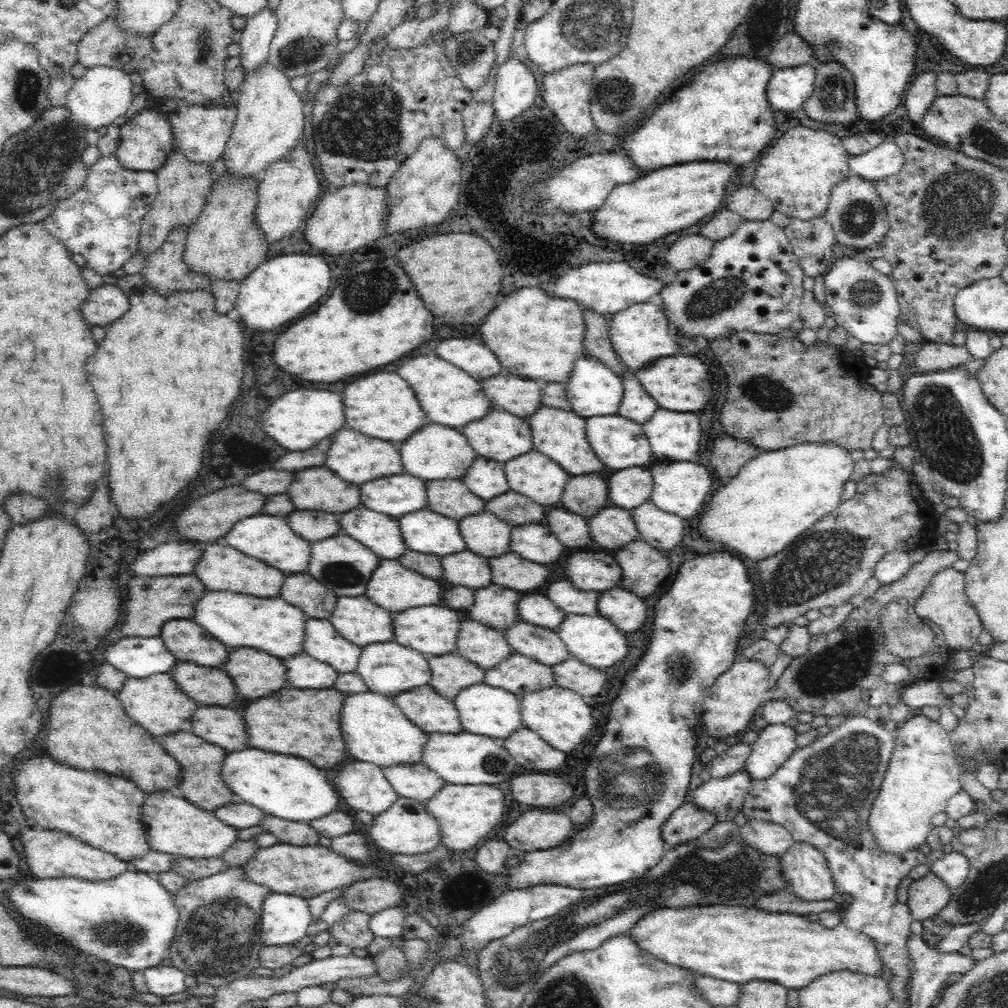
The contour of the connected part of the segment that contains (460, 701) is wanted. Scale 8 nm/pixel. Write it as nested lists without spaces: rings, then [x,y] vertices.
[[[484,682],[473,684],[463,688],[452,701],[464,732],[500,742],[523,726],[518,697],[503,688],[494,688]]]

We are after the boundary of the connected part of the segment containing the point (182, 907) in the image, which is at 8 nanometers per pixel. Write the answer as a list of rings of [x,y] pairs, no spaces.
[[[239,867],[226,869],[180,888],[172,895],[179,914],[179,921],[167,951],[167,956],[172,959],[172,966],[181,970],[184,976],[194,976],[197,984],[209,984],[214,988],[245,978],[261,967],[258,964],[258,953],[263,944],[259,938],[259,920],[262,901],[268,894],[272,894],[268,889],[244,881]]]

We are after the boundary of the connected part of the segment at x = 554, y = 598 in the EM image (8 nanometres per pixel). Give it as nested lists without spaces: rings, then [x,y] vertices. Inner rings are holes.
[[[569,580],[554,582],[546,588],[546,596],[566,615],[596,616],[596,591],[577,589]]]

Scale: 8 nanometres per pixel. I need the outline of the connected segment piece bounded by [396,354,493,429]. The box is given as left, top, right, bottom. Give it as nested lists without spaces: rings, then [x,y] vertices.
[[[420,354],[406,360],[400,368],[396,368],[396,372],[414,391],[420,409],[430,423],[459,429],[467,422],[482,419],[493,409],[478,380],[438,356]]]

